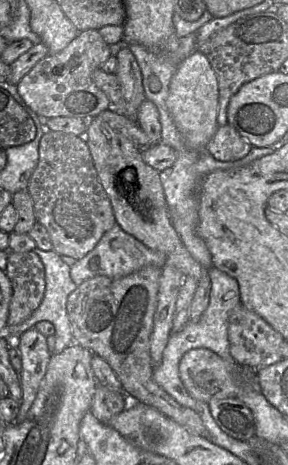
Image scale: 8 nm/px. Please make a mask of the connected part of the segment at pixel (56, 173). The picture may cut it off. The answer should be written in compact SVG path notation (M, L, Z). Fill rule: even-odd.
M51 130L44 133L39 142L38 164L29 179L27 191L33 200L37 222L47 229L53 250L60 256L82 259L116 223L110 199L99 181L89 147L83 137Z

